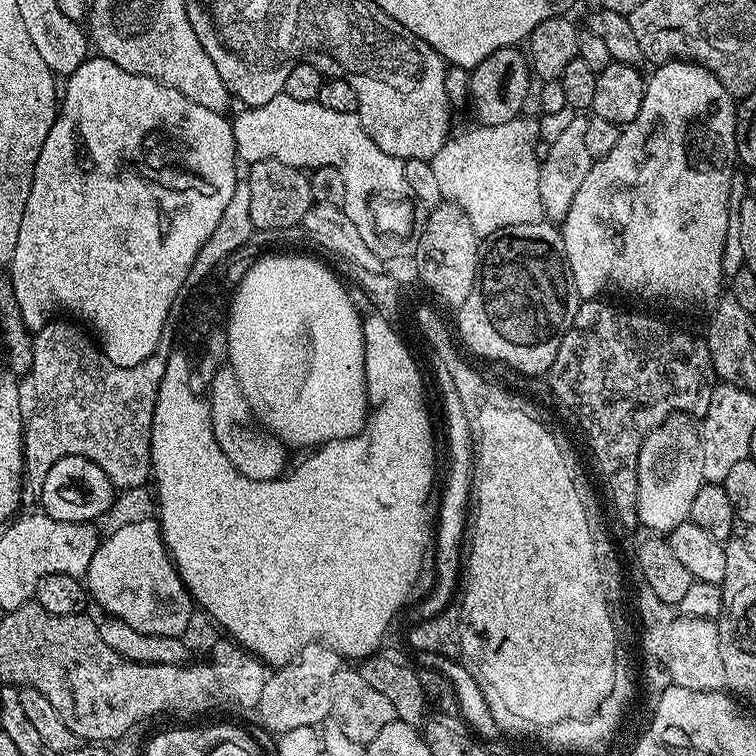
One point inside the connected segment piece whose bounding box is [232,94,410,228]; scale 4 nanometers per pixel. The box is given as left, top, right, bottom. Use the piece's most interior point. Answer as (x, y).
(305, 135)

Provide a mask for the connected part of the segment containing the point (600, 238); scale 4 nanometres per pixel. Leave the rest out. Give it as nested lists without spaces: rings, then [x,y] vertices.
[[[687,58],[667,60],[655,69],[653,76],[647,77],[642,98],[642,110],[638,110],[638,118],[634,122],[623,125],[618,146],[610,150],[603,160],[592,165],[590,174],[586,174],[584,188],[574,194],[574,202],[570,202],[570,210],[564,215],[562,231],[564,234],[564,253],[568,259],[568,268],[572,271],[572,281],[581,301],[607,297],[607,292],[621,292],[624,296],[637,296],[640,300],[653,300],[656,304],[673,304],[680,308],[704,308],[716,303],[722,295],[726,277],[722,270],[722,254],[726,246],[728,233],[728,210],[733,203],[732,178],[738,168],[736,158],[736,105],[737,101],[718,82],[718,78],[709,68],[694,64]]]

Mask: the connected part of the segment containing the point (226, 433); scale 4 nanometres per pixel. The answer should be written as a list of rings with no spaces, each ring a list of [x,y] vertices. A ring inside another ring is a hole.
[[[223,368],[215,374],[210,390],[208,389],[208,401],[211,406],[211,424],[214,426],[215,438],[234,468],[244,477],[254,481],[279,479],[287,469],[287,449],[255,418],[237,376],[231,369]]]

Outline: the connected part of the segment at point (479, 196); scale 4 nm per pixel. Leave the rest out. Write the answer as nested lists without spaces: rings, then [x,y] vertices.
[[[521,114],[508,122],[498,124],[478,124],[478,127],[468,128],[457,136],[455,133],[444,141],[438,154],[434,154],[430,162],[443,199],[457,204],[464,211],[478,237],[487,238],[500,228],[536,221],[543,217],[541,195],[538,194],[540,163],[534,148],[541,139],[541,124],[537,115],[528,115]]]

